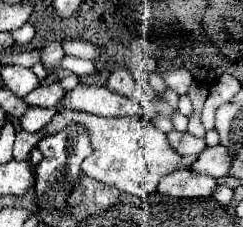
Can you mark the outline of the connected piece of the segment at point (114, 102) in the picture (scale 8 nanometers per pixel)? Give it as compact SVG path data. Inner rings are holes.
M80 83L72 91L66 91L60 99L60 107L70 111L84 111L100 117L124 117L124 115L142 115L140 105L134 99L120 97L118 93L108 91L106 87L92 87Z

